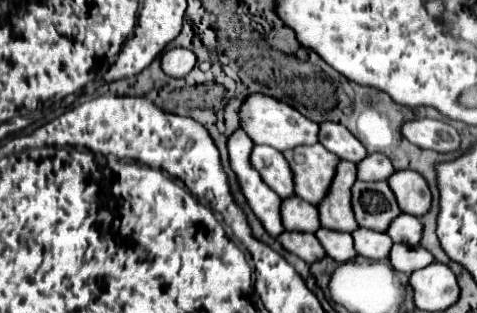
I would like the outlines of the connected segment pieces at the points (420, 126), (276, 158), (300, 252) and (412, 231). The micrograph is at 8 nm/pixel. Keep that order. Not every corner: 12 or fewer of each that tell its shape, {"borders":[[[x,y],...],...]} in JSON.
{"borders":[[[414,119],[402,135],[438,153],[460,147],[458,131],[436,119]],[[254,145],[250,165],[280,197],[294,193],[286,159],[270,145]],[[284,231],[278,241],[308,265],[326,255],[316,235]],[[400,213],[386,229],[392,241],[410,247],[422,237],[418,217]]]}

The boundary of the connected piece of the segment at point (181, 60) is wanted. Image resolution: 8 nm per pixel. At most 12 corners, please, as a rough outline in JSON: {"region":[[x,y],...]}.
{"region":[[182,47],[160,57],[170,77],[184,77],[194,67],[194,53]]}

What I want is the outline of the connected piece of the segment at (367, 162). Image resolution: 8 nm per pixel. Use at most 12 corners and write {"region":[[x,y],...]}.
{"region":[[382,153],[366,155],[358,165],[358,179],[386,181],[394,171]]}

